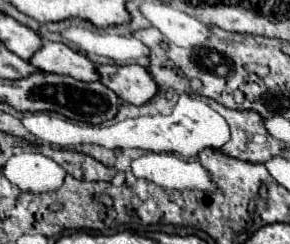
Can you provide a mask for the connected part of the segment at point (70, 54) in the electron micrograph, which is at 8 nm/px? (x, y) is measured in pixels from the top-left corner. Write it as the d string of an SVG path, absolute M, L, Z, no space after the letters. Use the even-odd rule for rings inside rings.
M43 42L43 46L29 58L29 64L43 72L71 76L71 78L83 80L83 82L97 80L97 76L93 76L95 64L87 56L71 50L65 44Z

